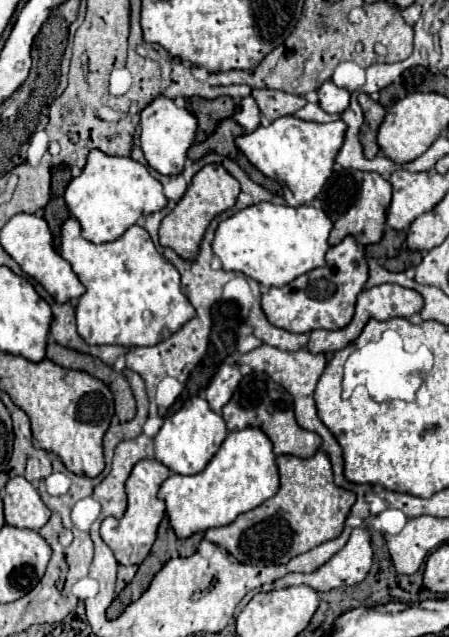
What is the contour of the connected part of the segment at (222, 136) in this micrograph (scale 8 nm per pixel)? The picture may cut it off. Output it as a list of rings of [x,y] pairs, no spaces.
[[[227,118],[227,120],[223,120],[217,126],[217,130],[213,132],[213,136],[209,136],[201,144],[193,144],[191,146],[189,158],[191,160],[201,160],[209,152],[215,152],[215,154],[221,154],[221,156],[231,156],[231,154],[237,152],[235,138],[241,136],[241,134],[243,134],[243,128],[233,118]]]

